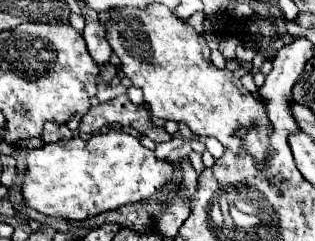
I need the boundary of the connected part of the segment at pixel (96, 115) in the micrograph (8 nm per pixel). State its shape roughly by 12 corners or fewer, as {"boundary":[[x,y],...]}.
{"boundary":[[118,96],[90,108],[78,130],[94,134],[110,122],[132,126],[156,144],[170,140],[142,106]]}

